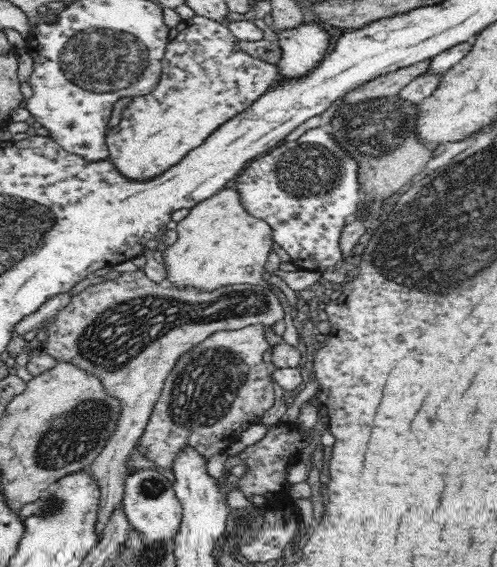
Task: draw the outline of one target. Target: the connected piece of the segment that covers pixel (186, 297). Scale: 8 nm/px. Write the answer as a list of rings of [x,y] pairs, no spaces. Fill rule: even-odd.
[[[141,268],[135,272],[120,273],[115,280],[86,287],[52,316],[52,323],[46,326],[48,338],[43,344],[44,352],[52,356],[56,363],[73,364],[88,375],[96,377],[98,383],[102,383],[102,390],[120,403],[120,412],[112,436],[102,446],[100,454],[89,464],[89,471],[98,482],[101,494],[95,528],[98,534],[102,534],[114,508],[123,502],[124,483],[127,478],[124,464],[139,442],[139,437],[143,435],[153,406],[160,398],[165,380],[178,359],[218,332],[235,331],[250,324],[271,327],[277,322],[284,322],[284,314],[284,307],[276,293],[266,286],[235,284],[217,288],[212,292],[176,289],[148,279]]]

